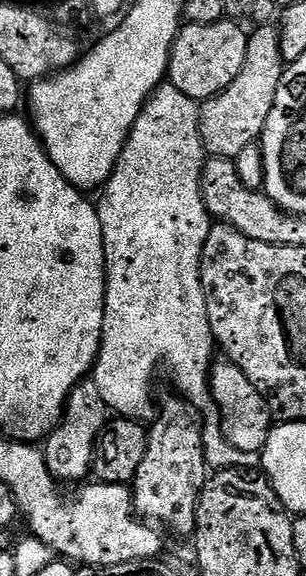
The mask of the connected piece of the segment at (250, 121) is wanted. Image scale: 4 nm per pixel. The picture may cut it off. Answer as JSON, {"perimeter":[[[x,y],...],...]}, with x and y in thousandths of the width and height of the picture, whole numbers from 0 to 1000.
{"perimeter":[[[833,45],[827,52],[804,71],[797,120],[784,120],[745,155],[670,174],[647,196],[660,253],[690,271],[719,276],[765,278],[810,252],[843,248],[856,226],[876,217],[876,196],[889,196],[889,182],[902,182],[902,155],[915,155],[928,122],[908,49]]]}

